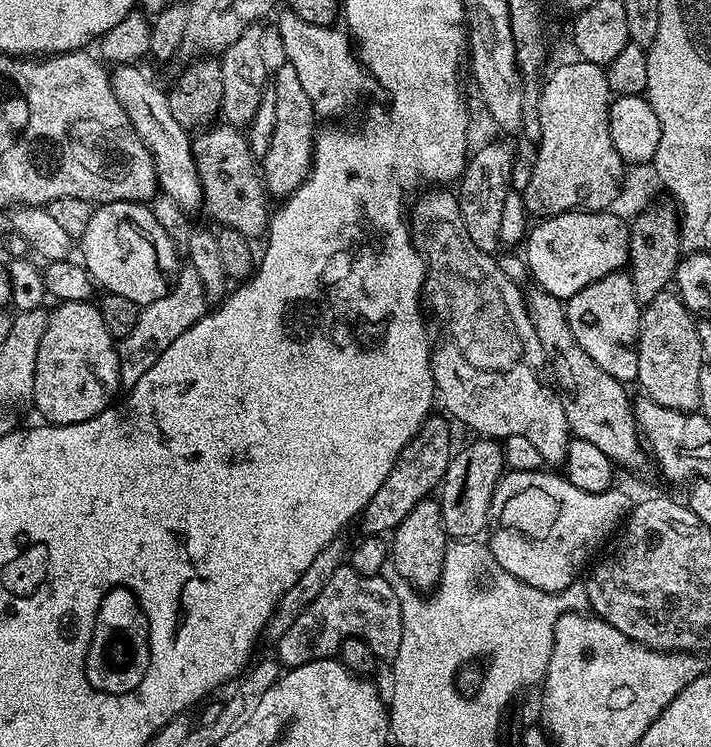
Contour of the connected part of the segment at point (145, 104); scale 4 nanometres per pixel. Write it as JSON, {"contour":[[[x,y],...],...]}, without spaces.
{"contour":[[[117,64],[111,69],[112,89],[126,110],[126,118],[147,146],[148,153],[156,167],[156,183],[165,196],[174,198],[184,212],[195,214],[201,211],[204,191],[200,185],[200,175],[196,169],[196,159],[192,153],[192,140],[189,129],[178,126],[174,113],[170,110],[167,91],[159,88],[136,64]]]}

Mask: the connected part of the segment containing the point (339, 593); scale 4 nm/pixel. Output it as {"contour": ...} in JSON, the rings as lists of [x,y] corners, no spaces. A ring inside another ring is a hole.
{"contour":[[[350,566],[334,570],[334,574],[330,574],[330,582],[322,586],[322,594],[318,594],[318,598],[314,598],[314,602],[310,602],[310,606],[306,606],[306,610],[298,614],[298,618],[290,625],[290,630],[286,630],[286,634],[275,641],[274,656],[285,669],[297,668],[306,662],[335,657],[346,638],[362,638],[362,642],[366,642],[366,646],[374,650],[376,659],[380,662],[391,662],[398,654],[398,646],[402,643],[402,606],[398,606],[398,598],[383,575],[358,574],[358,570]]]}

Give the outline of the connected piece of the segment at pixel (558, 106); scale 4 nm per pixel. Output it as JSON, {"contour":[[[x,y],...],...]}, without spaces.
{"contour":[[[572,58],[569,64],[558,65],[549,74],[544,89],[540,88],[538,93],[542,136],[534,148],[536,161],[532,164],[528,185],[522,188],[525,209],[536,218],[556,216],[559,212],[603,212],[611,209],[618,196],[626,165],[618,150],[614,150],[614,142],[610,142],[610,110],[614,97],[608,85],[607,71],[594,62]]]}

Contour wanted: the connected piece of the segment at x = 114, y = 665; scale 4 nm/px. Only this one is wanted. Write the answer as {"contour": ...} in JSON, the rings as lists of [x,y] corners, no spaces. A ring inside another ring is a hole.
{"contour":[[[111,588],[96,611],[94,630],[84,659],[84,676],[94,690],[106,696],[120,696],[136,689],[138,682],[146,678],[149,666],[148,619],[130,589]]]}

